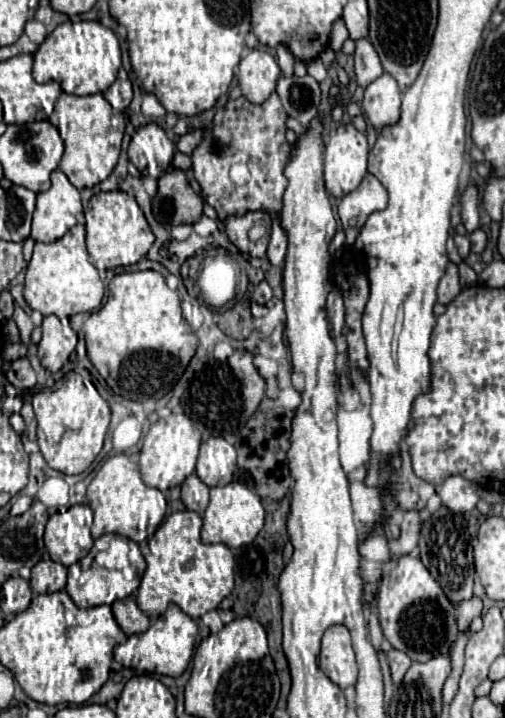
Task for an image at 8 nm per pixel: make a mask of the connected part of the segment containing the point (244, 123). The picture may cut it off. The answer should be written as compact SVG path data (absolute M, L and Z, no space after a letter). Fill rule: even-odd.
M271 94L263 104L255 106L247 102L243 96L237 100L229 100L225 106L217 108L213 122L205 128L203 140L193 150L193 174L201 186L201 194L217 212L217 218L223 222L229 216L243 216L247 212L263 210L271 216L279 216L283 208L283 192L287 186L287 178L283 174L285 166L293 158L293 146L287 142L287 112L281 106L277 94Z

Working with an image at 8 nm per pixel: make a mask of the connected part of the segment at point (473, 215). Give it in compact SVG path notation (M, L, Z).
M469 184L461 194L461 220L467 232L479 228L479 190L475 184Z

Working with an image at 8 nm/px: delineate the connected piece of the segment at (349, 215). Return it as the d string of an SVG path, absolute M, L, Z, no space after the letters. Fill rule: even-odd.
M365 174L361 184L345 194L337 206L343 232L345 232L345 244L353 246L365 220L371 212L383 210L387 206L387 190L381 186L381 182L373 174Z

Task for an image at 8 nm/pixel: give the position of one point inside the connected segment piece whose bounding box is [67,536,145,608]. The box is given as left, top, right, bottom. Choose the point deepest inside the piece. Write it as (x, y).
(88, 585)

